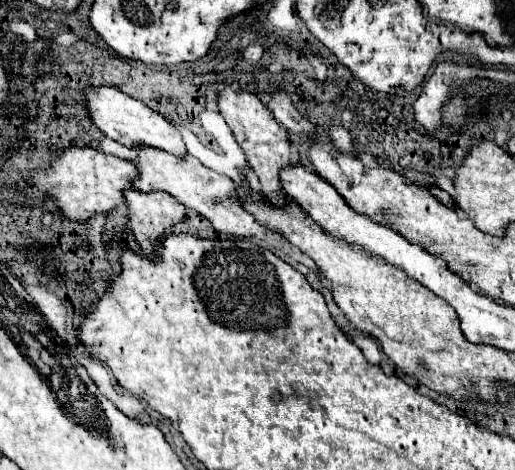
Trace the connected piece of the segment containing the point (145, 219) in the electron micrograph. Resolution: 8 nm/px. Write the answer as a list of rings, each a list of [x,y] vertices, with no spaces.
[[[135,188],[125,192],[129,208],[129,226],[141,250],[155,256],[155,242],[163,238],[167,228],[187,218],[187,208],[167,192],[139,192]]]

